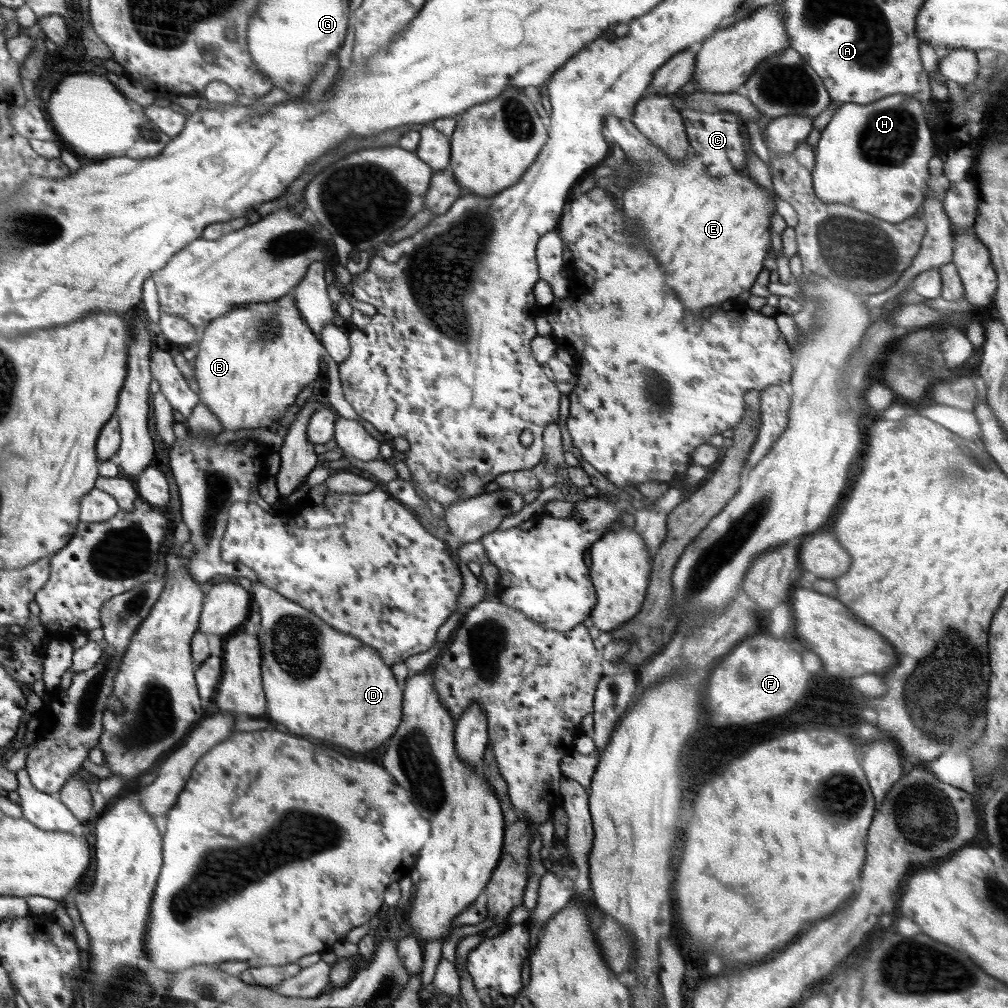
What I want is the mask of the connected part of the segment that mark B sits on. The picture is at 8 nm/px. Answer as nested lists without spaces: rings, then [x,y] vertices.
[[[290,290],[286,293],[284,297],[280,297],[277,300],[271,302],[253,302],[253,304],[243,304],[242,306],[237,306],[234,310],[231,310],[225,316],[222,316],[214,321],[210,321],[209,325],[206,327],[206,332],[200,337],[200,343],[197,347],[197,353],[194,363],[195,368],[195,379],[196,384],[200,387],[198,395],[201,396],[202,404],[206,405],[212,414],[218,417],[220,425],[222,425],[222,431],[224,432],[236,432],[239,429],[269,429],[273,427],[276,422],[279,422],[284,415],[288,406],[292,406],[296,402],[296,396],[298,392],[318,376],[318,370],[320,370],[320,358],[326,357],[326,349],[324,344],[320,344],[312,330],[308,326],[306,320],[301,315],[299,308],[296,303],[296,294]]]

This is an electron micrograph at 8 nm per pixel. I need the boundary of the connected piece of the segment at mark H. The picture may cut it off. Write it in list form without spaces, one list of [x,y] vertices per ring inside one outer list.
[[[891,94],[870,104],[847,102],[836,109],[830,122],[821,130],[815,146],[815,165],[811,170],[813,189],[822,202],[839,202],[886,222],[896,224],[919,214],[930,177],[928,162],[935,156],[936,139],[926,121],[923,103],[909,94]]]

